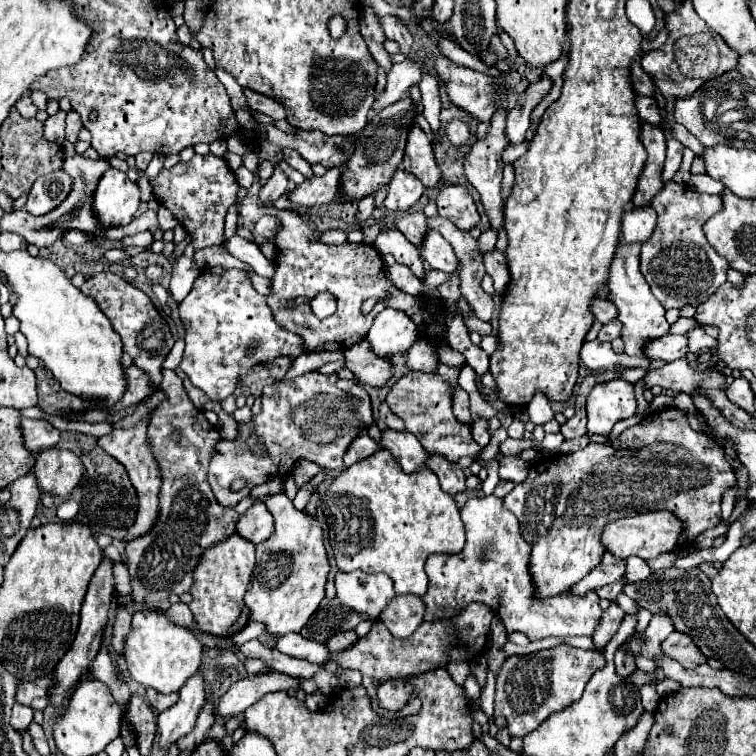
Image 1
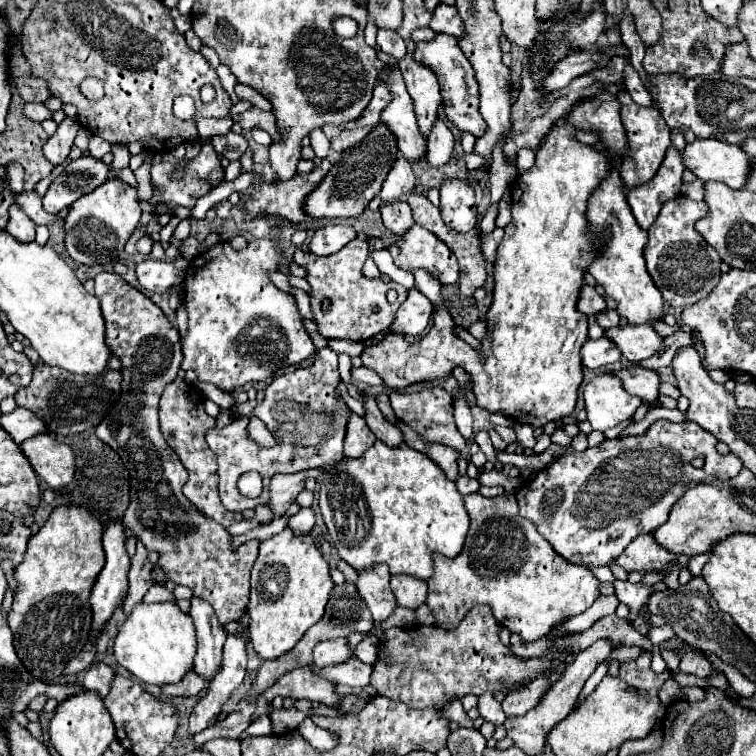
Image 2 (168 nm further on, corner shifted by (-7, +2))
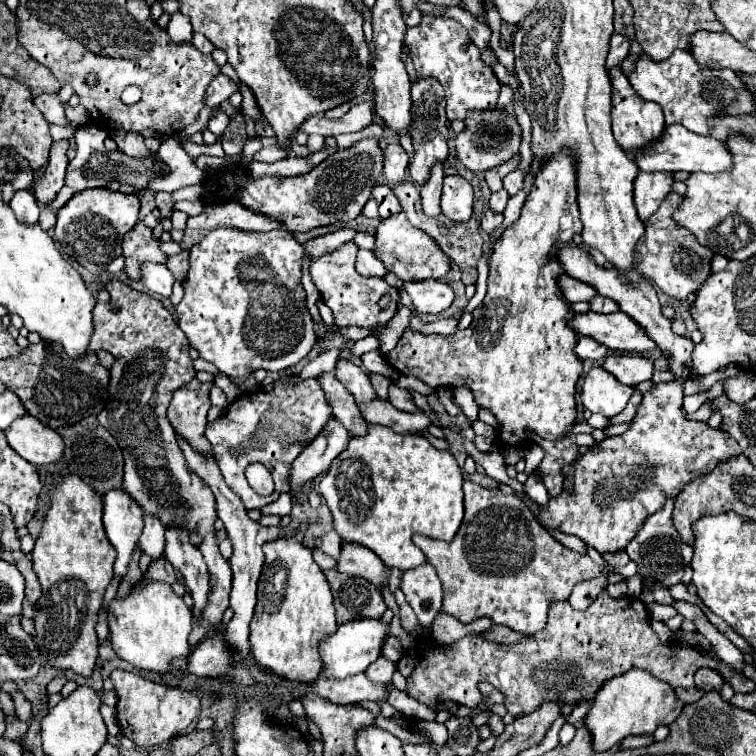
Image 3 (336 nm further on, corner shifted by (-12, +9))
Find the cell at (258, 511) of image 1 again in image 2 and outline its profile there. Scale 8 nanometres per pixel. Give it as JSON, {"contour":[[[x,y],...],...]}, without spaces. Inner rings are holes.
{"contour":[[[311,469],[311,471],[299,471],[293,475],[275,475],[269,485],[269,503],[267,507],[273,511],[273,517],[279,519],[285,515],[285,511],[291,507],[299,491],[305,489],[305,481],[309,477],[317,477],[321,469]]]}

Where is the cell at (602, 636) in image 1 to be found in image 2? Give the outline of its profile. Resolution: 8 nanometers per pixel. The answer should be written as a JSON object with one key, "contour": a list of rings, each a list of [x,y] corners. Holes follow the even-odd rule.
{"contour":[[[597,639],[591,647],[587,647],[585,651],[579,651],[573,659],[571,665],[567,665],[563,677],[559,681],[555,681],[551,685],[551,689],[547,691],[547,695],[541,699],[539,707],[531,709],[527,715],[521,715],[521,717],[507,717],[507,721],[503,723],[505,729],[507,729],[507,735],[513,739],[515,747],[523,749],[527,755],[539,755],[545,747],[545,735],[561,721],[567,717],[567,713],[575,707],[577,703],[577,697],[585,685],[585,681],[589,679],[589,675],[595,671],[595,667],[605,661],[609,655],[611,655],[613,647],[611,643],[607,643],[607,639]]]}

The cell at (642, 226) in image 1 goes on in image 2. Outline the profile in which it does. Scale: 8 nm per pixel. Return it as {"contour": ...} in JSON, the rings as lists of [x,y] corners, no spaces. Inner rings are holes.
{"contour":[[[671,145],[667,149],[667,155],[657,175],[643,187],[635,187],[627,191],[627,203],[641,229],[647,231],[651,223],[657,219],[663,203],[679,195],[679,189],[683,183],[681,179],[683,171],[685,167],[683,167],[683,161],[679,159],[679,149]]]}

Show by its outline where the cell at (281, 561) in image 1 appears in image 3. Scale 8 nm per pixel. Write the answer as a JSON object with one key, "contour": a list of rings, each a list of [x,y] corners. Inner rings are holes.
{"contour":[[[302,534],[264,544],[264,554],[266,564],[258,580],[258,602],[250,622],[250,650],[264,670],[288,682],[310,684],[322,670],[318,646],[338,628],[330,586],[312,560],[312,550],[302,544]]]}

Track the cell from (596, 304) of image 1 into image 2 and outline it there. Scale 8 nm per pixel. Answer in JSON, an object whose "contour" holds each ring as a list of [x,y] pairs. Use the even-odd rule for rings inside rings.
{"contour":[[[585,285],[581,289],[581,297],[579,297],[577,309],[583,311],[585,315],[597,315],[597,313],[603,313],[607,309],[607,303],[605,303],[605,299],[593,287]]]}

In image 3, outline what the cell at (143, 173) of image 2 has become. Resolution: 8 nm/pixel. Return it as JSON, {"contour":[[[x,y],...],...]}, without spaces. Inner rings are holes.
{"contour":[[[158,192],[156,204],[158,204],[158,210],[160,210],[162,218],[170,218],[170,216],[172,216],[172,212],[174,212],[174,200],[172,200],[172,194],[168,194],[168,192]]]}

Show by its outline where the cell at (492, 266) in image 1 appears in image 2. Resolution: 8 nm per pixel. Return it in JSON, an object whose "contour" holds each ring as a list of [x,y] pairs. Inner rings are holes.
{"contour":[[[495,227],[495,229],[493,229],[491,233],[487,233],[487,235],[481,235],[481,249],[483,249],[485,259],[487,259],[491,265],[495,263],[495,251],[497,251],[501,239],[503,239],[503,229],[499,229],[499,227]]]}

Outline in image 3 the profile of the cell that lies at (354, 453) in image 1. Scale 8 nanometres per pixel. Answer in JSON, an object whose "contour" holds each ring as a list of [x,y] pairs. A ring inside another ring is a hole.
{"contour":[[[322,372],[316,378],[324,388],[324,396],[328,404],[332,404],[334,418],[348,428],[350,436],[366,434],[368,424],[364,422],[360,410],[356,408],[356,400],[352,400],[352,394],[348,392],[348,388],[344,388],[344,384],[340,384],[330,372]]]}

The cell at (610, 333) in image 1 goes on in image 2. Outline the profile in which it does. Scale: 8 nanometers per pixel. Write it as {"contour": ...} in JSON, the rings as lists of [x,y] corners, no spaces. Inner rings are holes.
{"contour":[[[607,309],[607,311],[603,311],[603,313],[599,313],[597,315],[597,323],[607,331],[607,329],[611,329],[611,327],[617,327],[619,325],[619,315],[617,315],[617,311],[615,309]]]}

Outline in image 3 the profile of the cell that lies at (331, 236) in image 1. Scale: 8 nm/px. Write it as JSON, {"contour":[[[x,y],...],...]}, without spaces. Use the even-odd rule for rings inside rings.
{"contour":[[[234,228],[210,230],[198,244],[190,248],[190,270],[184,286],[184,298],[176,306],[178,326],[190,340],[190,346],[198,350],[200,358],[214,364],[230,378],[242,378],[258,368],[268,372],[282,372],[296,366],[308,356],[316,344],[314,322],[306,308],[306,292],[302,288],[302,260],[304,256],[316,258],[334,252],[338,246],[350,242],[356,236],[350,228],[334,230],[326,236],[318,236],[304,244],[298,244],[292,232],[276,228],[270,232],[240,232]]]}

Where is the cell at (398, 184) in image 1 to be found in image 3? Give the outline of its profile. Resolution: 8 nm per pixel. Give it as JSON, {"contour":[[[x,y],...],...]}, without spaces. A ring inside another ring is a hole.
{"contour":[[[388,144],[384,146],[384,176],[388,180],[388,186],[400,184],[406,180],[408,172],[408,154],[404,152],[404,148],[400,144]]]}

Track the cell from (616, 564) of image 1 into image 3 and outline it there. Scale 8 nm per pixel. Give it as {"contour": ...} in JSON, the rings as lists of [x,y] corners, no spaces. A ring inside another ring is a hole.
{"contour":[[[674,498],[666,500],[666,504],[658,512],[648,516],[644,526],[638,530],[636,538],[626,546],[630,560],[634,560],[638,566],[638,574],[644,578],[650,578],[654,582],[666,584],[666,586],[678,584],[682,580],[684,568],[692,560],[692,546],[684,544],[680,540],[674,524],[672,524],[672,508],[674,508]]]}

